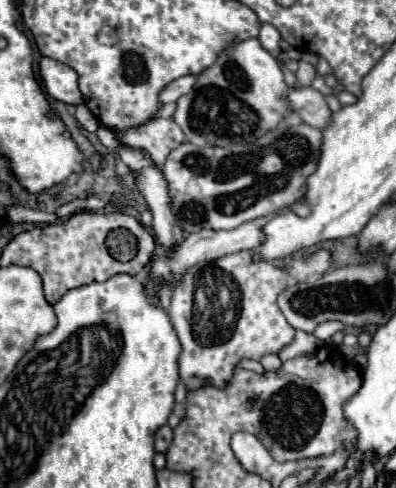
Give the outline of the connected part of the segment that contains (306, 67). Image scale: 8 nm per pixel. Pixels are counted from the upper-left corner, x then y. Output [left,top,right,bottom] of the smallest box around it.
[296,60,316,86]

